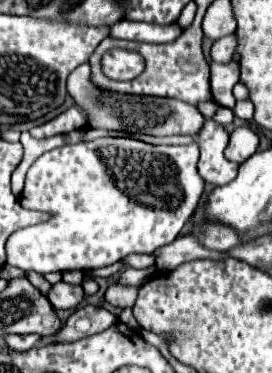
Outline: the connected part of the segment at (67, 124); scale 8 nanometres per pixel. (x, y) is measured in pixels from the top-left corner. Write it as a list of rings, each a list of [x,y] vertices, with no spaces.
[[[73,104],[71,108],[67,108],[65,112],[55,116],[53,120],[49,120],[41,126],[35,126],[29,132],[35,138],[49,138],[49,136],[55,136],[55,134],[69,134],[71,130],[79,130],[79,128],[85,128],[85,126],[87,126],[85,114]]]

